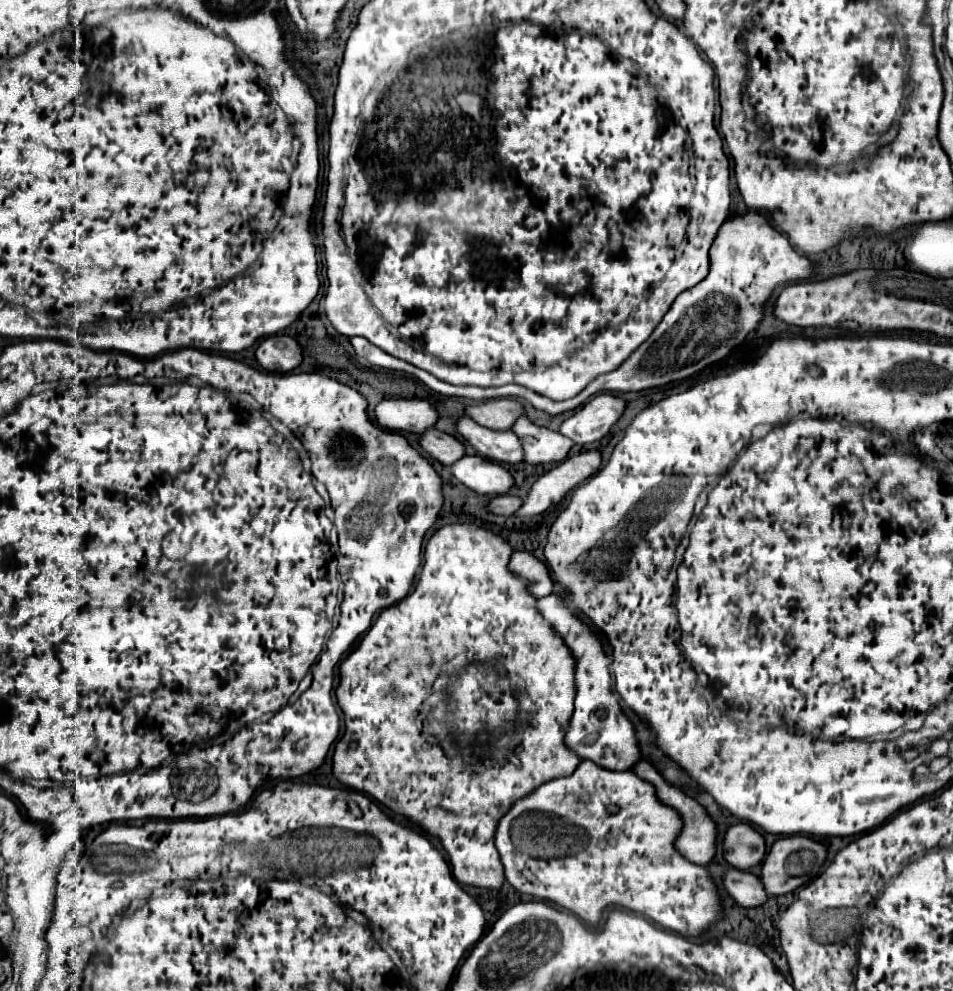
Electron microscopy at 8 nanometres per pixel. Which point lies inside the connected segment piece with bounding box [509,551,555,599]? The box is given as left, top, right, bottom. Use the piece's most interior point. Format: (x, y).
(524, 563)

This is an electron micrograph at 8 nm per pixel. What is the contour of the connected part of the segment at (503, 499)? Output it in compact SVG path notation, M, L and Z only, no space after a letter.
M497 495L489 503L489 509L495 515L513 515L521 507L521 503L523 503L523 499L519 499L519 497L513 497L513 495Z

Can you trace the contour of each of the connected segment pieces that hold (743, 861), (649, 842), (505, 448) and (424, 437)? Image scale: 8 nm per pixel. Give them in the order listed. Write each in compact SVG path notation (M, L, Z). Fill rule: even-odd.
M737 823L727 829L725 833L725 859L735 867L749 871L751 867L757 867L765 857L765 839L763 835L751 827L749 823Z
M583 761L569 777L543 783L531 795L517 801L499 821L495 845L513 889L541 901L553 901L590 927L599 924L609 905L617 905L633 913L643 913L663 929L698 938L723 919L723 901L707 867L695 865L675 851L679 827L683 827L679 815L655 799L651 783L643 783L633 771L607 771L597 763Z
M469 417L457 421L457 433L483 457L499 463L521 463L523 447L513 431L493 431Z
M427 429L425 433L421 433L419 443L433 459L441 461L443 465L451 465L467 453L465 445L457 437L447 435L439 429Z

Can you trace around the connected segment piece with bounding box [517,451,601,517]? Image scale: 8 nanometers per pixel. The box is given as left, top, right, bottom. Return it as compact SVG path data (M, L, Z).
M585 451L567 457L563 463L559 463L531 487L517 515L529 517L547 511L553 503L559 503L571 489L575 489L585 479L595 475L599 467L601 467L601 451Z

